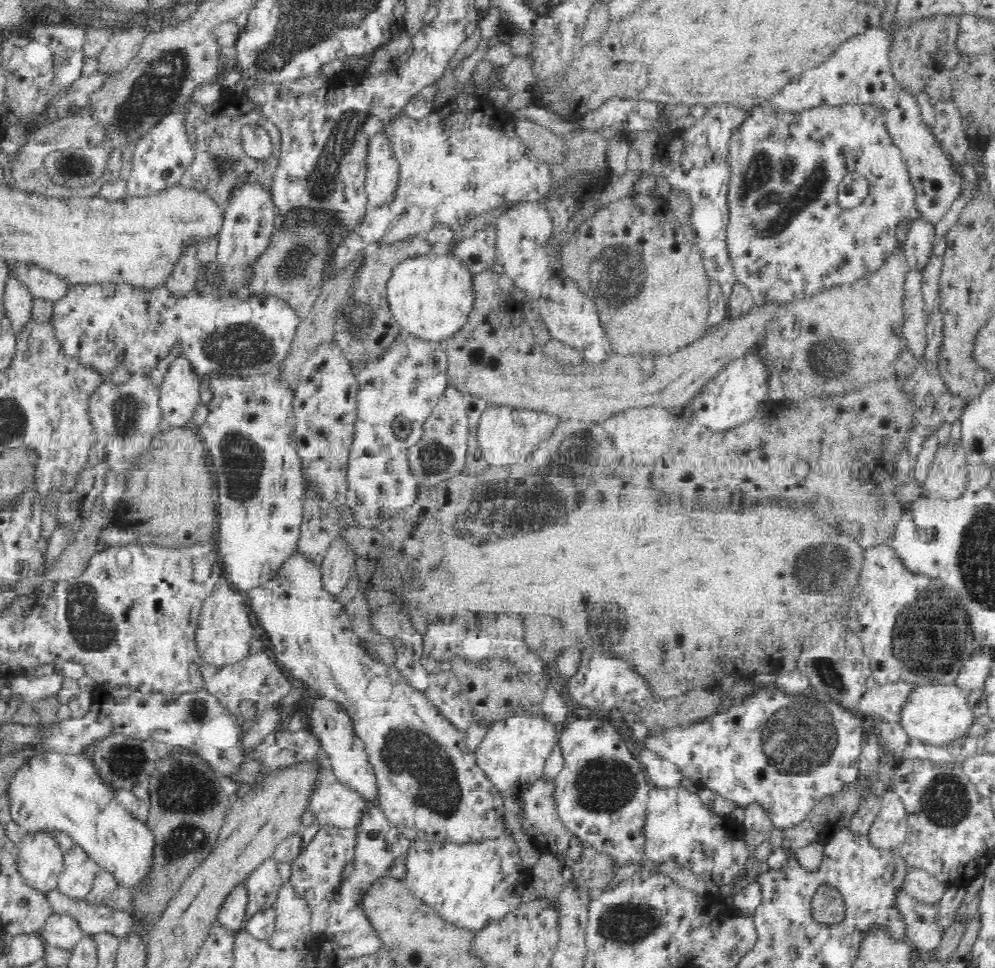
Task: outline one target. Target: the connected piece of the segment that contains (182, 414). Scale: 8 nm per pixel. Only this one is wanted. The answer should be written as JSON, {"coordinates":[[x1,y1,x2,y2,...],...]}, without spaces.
{"coordinates":[[181,354,170,362,163,381,158,385,160,393,160,409,167,428,177,428,185,425,192,418,196,406,201,402,200,393,204,390,205,382,192,366,192,361,186,354]]}

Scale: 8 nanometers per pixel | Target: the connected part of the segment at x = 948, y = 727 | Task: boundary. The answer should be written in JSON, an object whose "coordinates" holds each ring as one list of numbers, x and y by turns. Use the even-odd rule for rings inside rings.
{"coordinates":[[916,685,902,704,900,725,911,739,932,746,943,746,964,736,973,724,974,714,968,706,968,693,956,685]]}

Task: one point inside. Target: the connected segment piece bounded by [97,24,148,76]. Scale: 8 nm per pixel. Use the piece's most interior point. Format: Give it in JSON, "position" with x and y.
{"position":[120,48]}

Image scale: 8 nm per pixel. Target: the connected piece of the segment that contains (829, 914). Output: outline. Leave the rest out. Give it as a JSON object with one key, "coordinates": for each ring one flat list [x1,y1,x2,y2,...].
{"coordinates":[[818,888,810,906,812,917,825,925,836,925,845,917,846,903,834,888]]}

